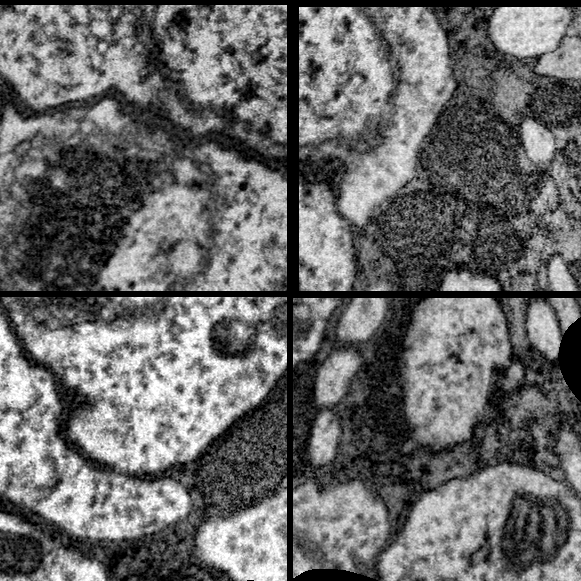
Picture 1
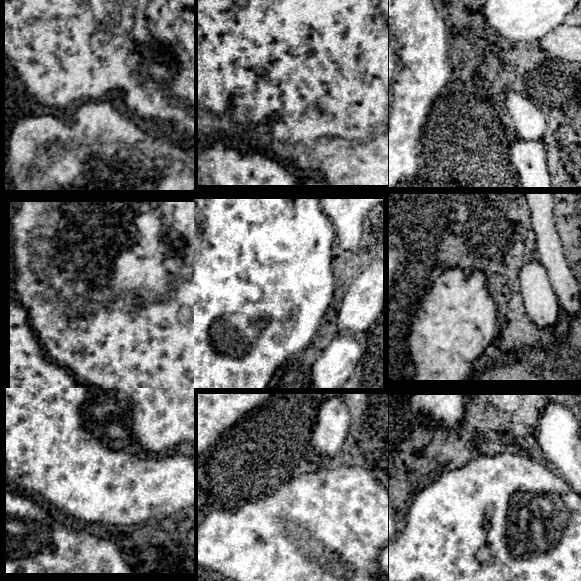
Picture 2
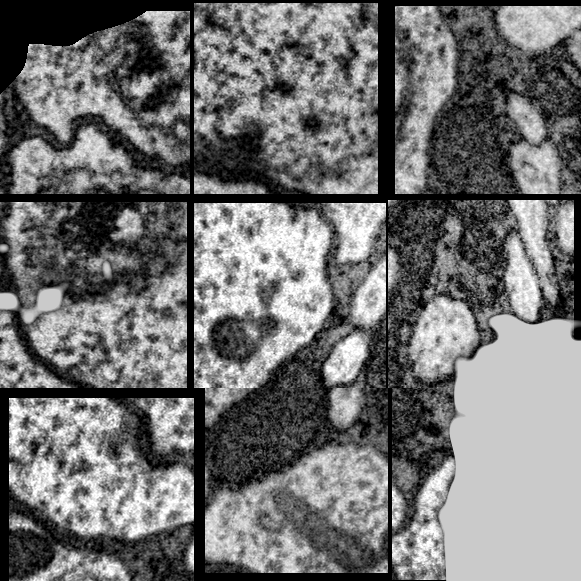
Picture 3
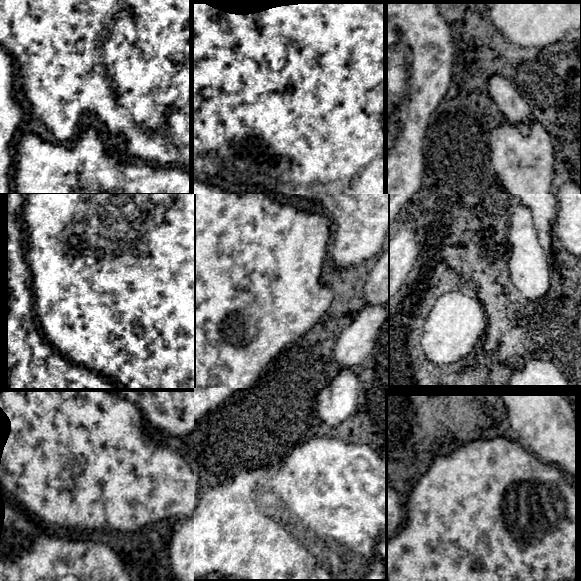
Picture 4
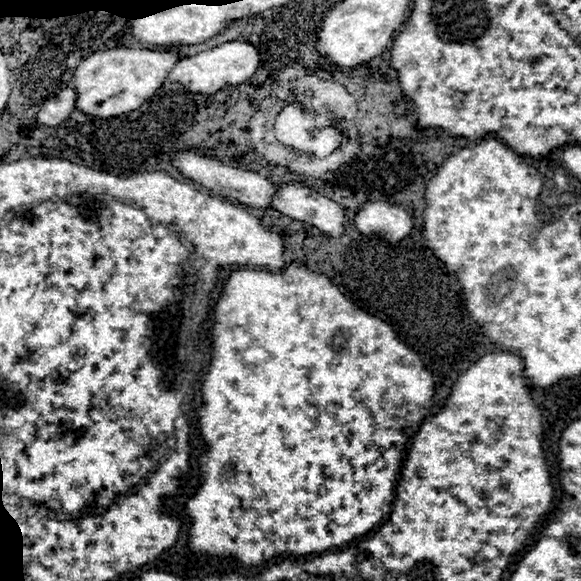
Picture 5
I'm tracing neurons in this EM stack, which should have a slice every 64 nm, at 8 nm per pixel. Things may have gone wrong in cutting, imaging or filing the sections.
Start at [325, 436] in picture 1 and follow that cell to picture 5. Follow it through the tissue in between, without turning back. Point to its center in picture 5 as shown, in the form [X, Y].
[393, 223]

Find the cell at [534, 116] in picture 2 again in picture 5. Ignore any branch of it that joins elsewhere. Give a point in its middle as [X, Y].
[54, 110]

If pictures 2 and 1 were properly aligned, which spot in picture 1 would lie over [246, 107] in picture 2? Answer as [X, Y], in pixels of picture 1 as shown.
[238, 120]

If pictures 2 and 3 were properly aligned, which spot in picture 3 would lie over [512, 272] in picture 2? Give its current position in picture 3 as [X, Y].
[503, 286]

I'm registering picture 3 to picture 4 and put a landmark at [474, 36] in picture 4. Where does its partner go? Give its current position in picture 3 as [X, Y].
[483, 39]

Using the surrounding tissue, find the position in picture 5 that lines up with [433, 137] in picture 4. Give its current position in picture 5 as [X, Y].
[115, 169]

